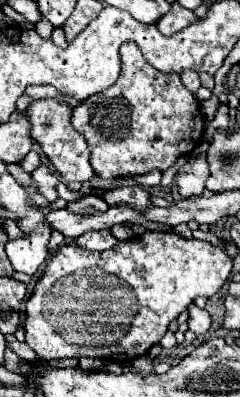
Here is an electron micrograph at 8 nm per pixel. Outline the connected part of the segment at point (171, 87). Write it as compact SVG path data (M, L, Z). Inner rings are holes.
M135 43L121 45L123 69L113 87L81 101L73 109L71 123L87 139L91 165L97 175L121 177L127 173L143 175L153 169L165 171L181 155L191 153L205 131L199 101L181 83L179 75L153 69Z

